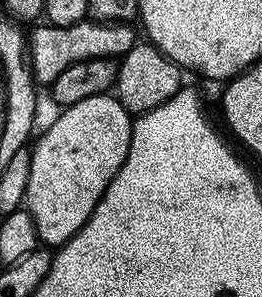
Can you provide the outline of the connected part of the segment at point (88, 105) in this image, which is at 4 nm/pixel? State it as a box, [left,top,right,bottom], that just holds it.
[23,94,133,249]

